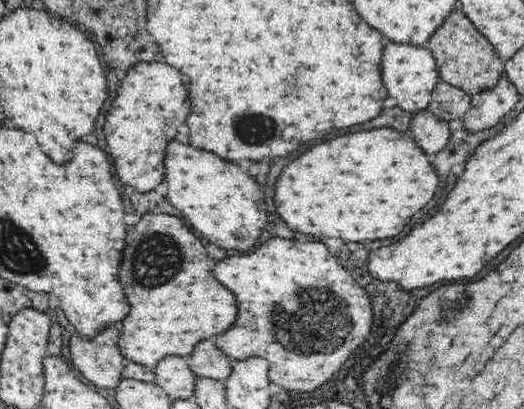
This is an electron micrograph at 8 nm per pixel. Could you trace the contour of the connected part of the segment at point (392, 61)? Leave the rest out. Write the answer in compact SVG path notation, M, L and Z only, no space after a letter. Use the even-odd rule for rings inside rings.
M388 44L382 56L382 80L392 98L402 110L416 113L427 108L430 104L432 90L441 81L438 65L430 49L410 44Z

